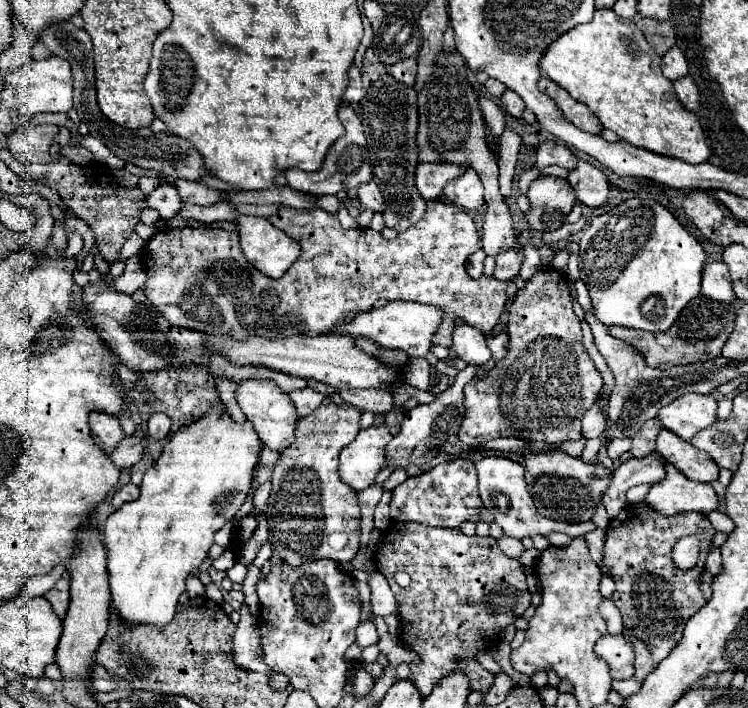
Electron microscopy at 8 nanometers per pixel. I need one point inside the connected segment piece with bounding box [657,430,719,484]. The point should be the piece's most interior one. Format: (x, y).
(694, 463)

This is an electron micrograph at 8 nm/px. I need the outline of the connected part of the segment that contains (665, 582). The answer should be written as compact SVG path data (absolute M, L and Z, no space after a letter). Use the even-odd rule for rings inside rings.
M639 506L637 510L641 510L641 512L635 518L625 520L625 522L613 520L609 524L607 540L605 540L605 564L609 566L611 578L617 584L613 604L619 608L625 628L631 628L637 638L647 642L655 662L661 662L681 642L685 622L705 606L705 598L703 598L699 586L701 586L701 574L705 570L705 558L711 548L715 530L713 530L711 522L707 520L707 516L703 516L703 514L679 514L675 518L663 518L661 514L657 514L655 510L651 510L647 506ZM689 534L695 534L701 540L701 558L699 558L697 568L693 568L691 572L681 572L671 562L671 548L675 546L675 542L679 538L689 536Z

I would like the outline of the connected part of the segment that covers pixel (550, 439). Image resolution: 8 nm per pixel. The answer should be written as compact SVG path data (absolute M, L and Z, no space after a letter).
M541 268L523 290L517 292L509 312L509 352L487 378L473 378L465 386L469 400L465 404L465 416L459 428L459 440L463 444L483 444L493 438L527 438L535 442L561 444L581 438L581 418L593 406L603 378L591 362L581 342L581 322L573 312L573 300L569 292L569 280L563 272Z

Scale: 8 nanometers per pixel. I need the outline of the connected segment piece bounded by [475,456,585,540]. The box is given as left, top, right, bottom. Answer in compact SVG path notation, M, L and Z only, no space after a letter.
M487 456L475 462L477 474L479 474L479 496L483 504L495 514L495 522L503 528L507 536L513 538L525 538L525 536L547 536L549 532L563 532L569 534L571 538L583 534L583 524L565 524L565 522L555 522L545 516L541 516L531 500L531 494L527 492L527 482L523 476L523 466L519 462L513 462L509 458L497 458L497 456Z

